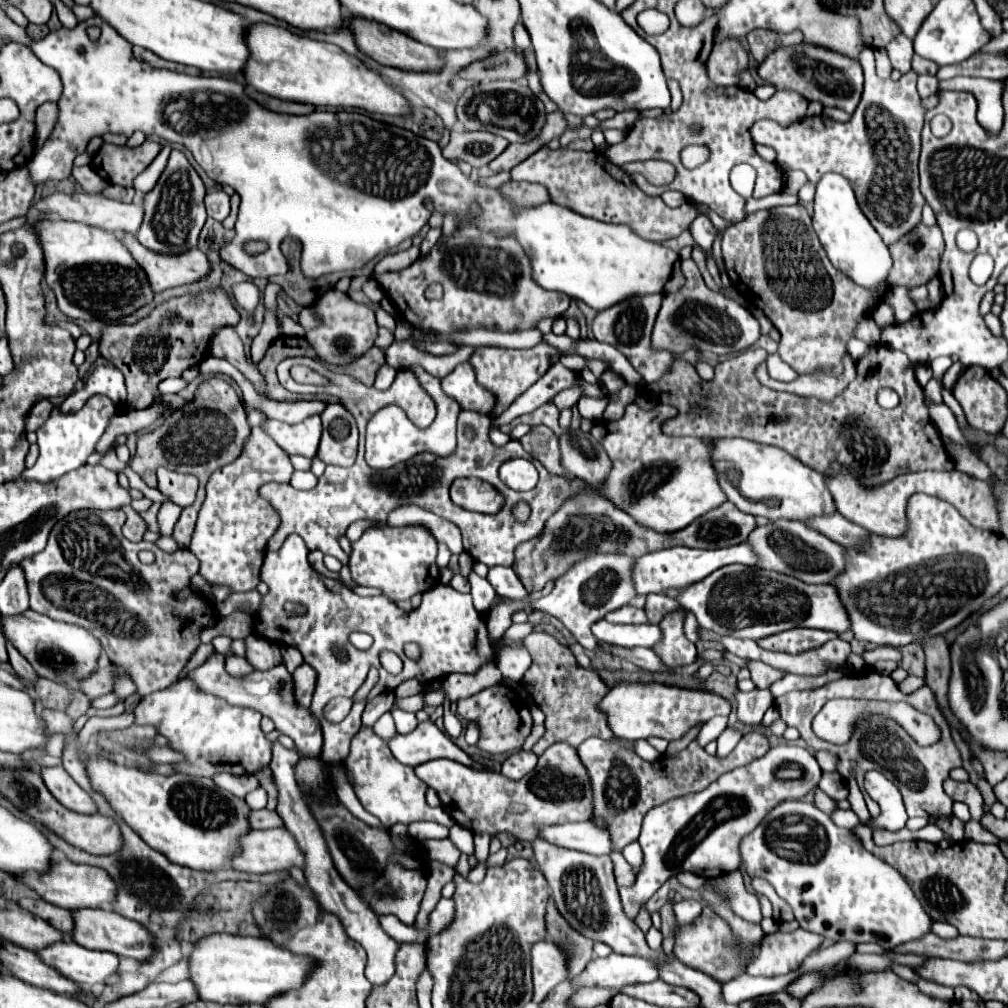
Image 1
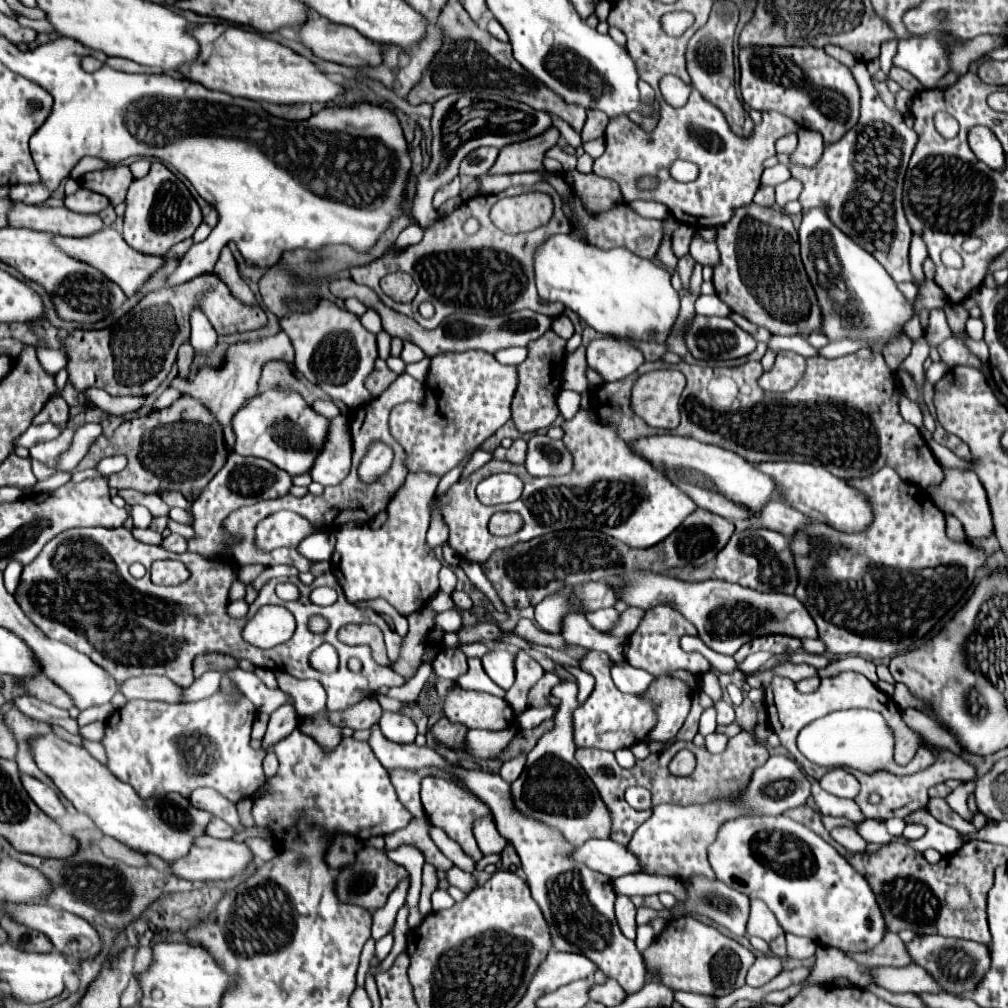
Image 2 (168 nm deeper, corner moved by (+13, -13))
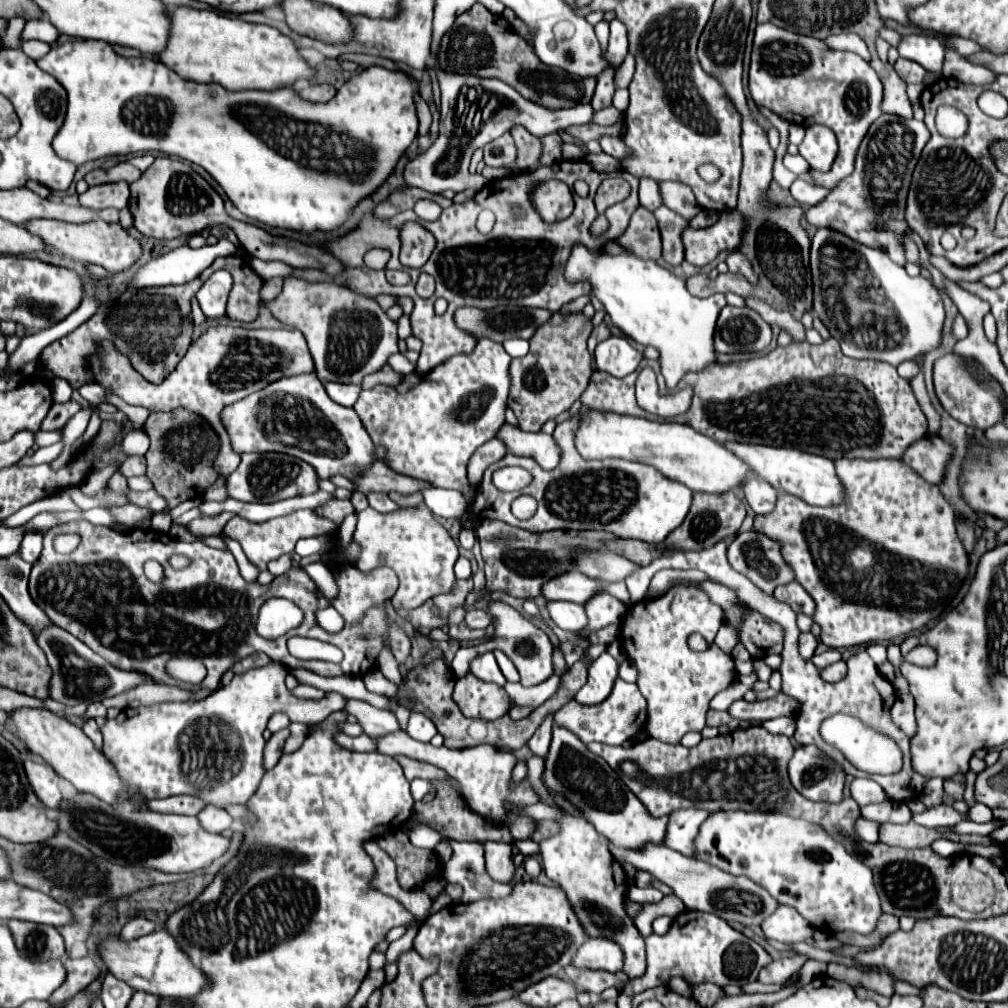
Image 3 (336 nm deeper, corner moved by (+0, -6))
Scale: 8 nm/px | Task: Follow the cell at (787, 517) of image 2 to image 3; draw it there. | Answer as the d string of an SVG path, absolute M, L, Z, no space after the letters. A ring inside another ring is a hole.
M754 477L748 485L744 485L742 493L744 493L744 499L754 509L756 515L768 515L776 507L778 491L768 481L764 481L764 479Z

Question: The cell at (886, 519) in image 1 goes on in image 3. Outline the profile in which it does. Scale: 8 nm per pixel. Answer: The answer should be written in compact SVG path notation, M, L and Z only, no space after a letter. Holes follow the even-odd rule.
M726 443L736 455L740 455L748 465L752 465L752 471L766 479L776 491L780 493L790 493L808 505L818 505L818 507L830 507L830 505L840 505L844 503L844 485L840 483L840 477L836 475L834 461L796 451L796 449L784 449L784 447L762 447L762 445L742 445L742 443Z

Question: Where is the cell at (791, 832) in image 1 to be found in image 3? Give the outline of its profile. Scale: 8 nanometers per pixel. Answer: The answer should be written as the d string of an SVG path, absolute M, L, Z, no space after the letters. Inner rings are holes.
M718 811L700 827L696 857L732 875L746 875L778 903L794 907L812 927L870 935L882 915L872 871L820 825L784 813Z

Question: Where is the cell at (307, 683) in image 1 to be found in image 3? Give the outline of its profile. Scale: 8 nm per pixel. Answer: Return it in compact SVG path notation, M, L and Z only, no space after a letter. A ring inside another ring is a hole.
M280 729L276 731L268 741L266 741L266 749L264 749L264 763L266 763L266 769L272 769L280 755L282 755L282 747L284 747L284 741L288 739L290 735L290 729Z

